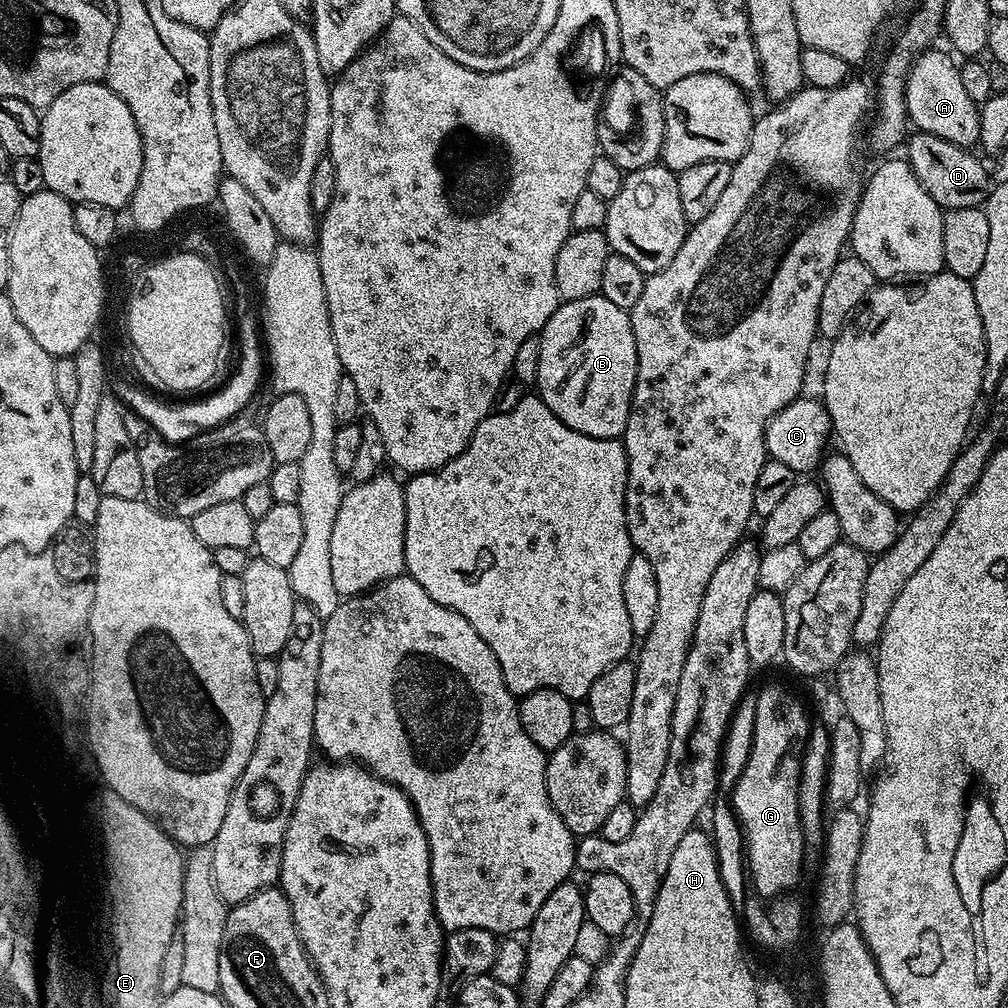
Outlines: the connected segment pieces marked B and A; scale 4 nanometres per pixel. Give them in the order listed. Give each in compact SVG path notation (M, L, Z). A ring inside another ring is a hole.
M602 295L565 300L539 333L542 354L534 388L570 430L590 438L623 437L636 385L632 317Z
M929 50L916 58L911 70L908 71L908 81L906 82L906 94L904 101L908 107L909 121L919 131L929 132L938 138L946 138L946 142L972 146L980 138L980 108L966 94L966 89L962 86L962 74L960 64L952 61L944 52Z

